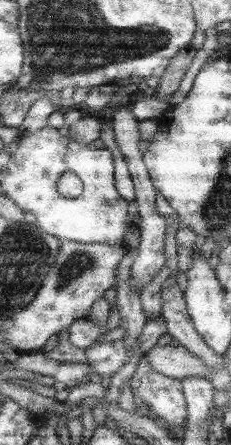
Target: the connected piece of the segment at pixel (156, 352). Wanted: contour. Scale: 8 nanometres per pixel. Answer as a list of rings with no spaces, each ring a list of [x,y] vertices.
[[[178,345],[155,346],[145,353],[151,369],[163,376],[181,380],[190,376],[208,378],[210,372],[201,359]]]

